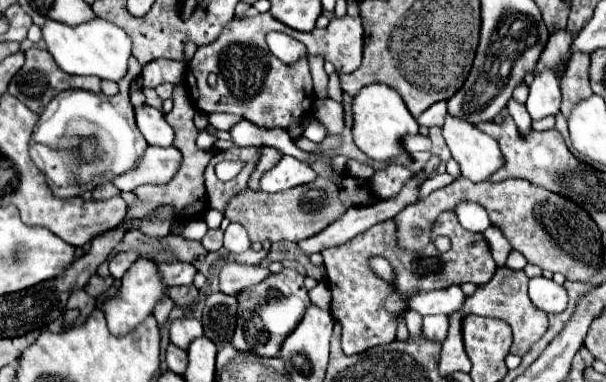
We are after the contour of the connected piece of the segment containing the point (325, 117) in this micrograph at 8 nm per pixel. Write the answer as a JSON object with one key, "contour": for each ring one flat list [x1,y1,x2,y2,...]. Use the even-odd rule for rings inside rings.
{"contour":[[331,98,315,100,313,116,319,118,329,134,339,134,343,130,343,106]]}

